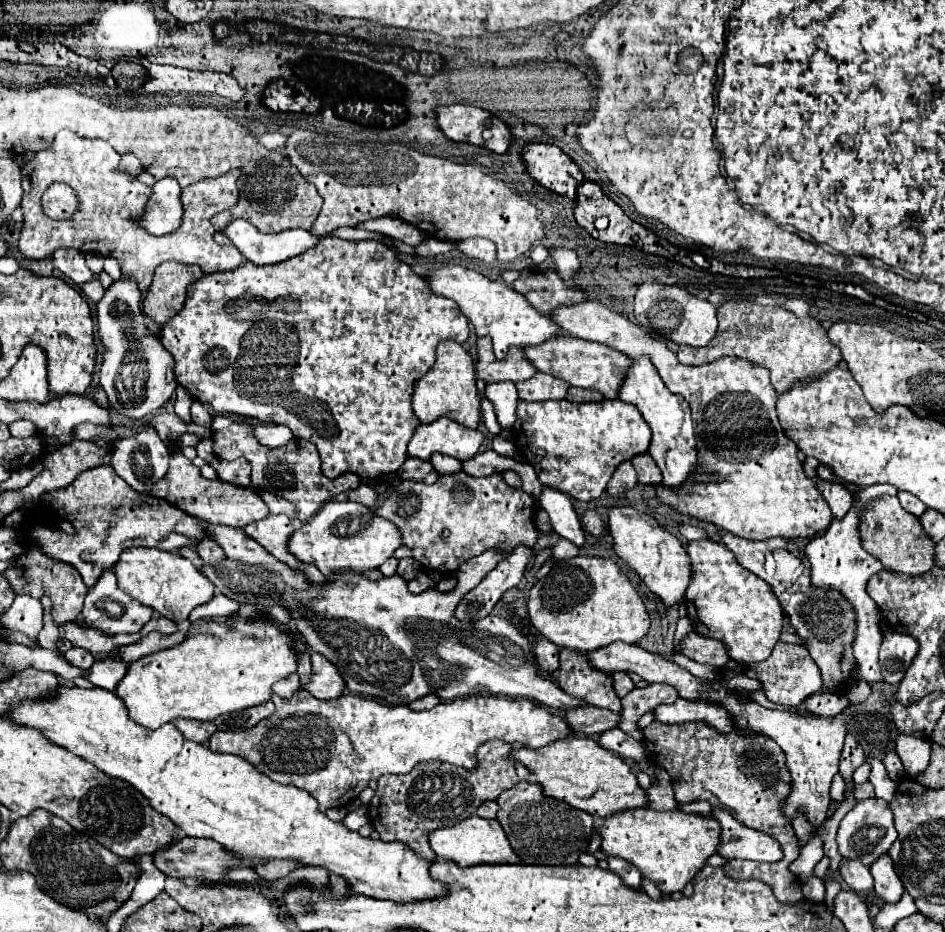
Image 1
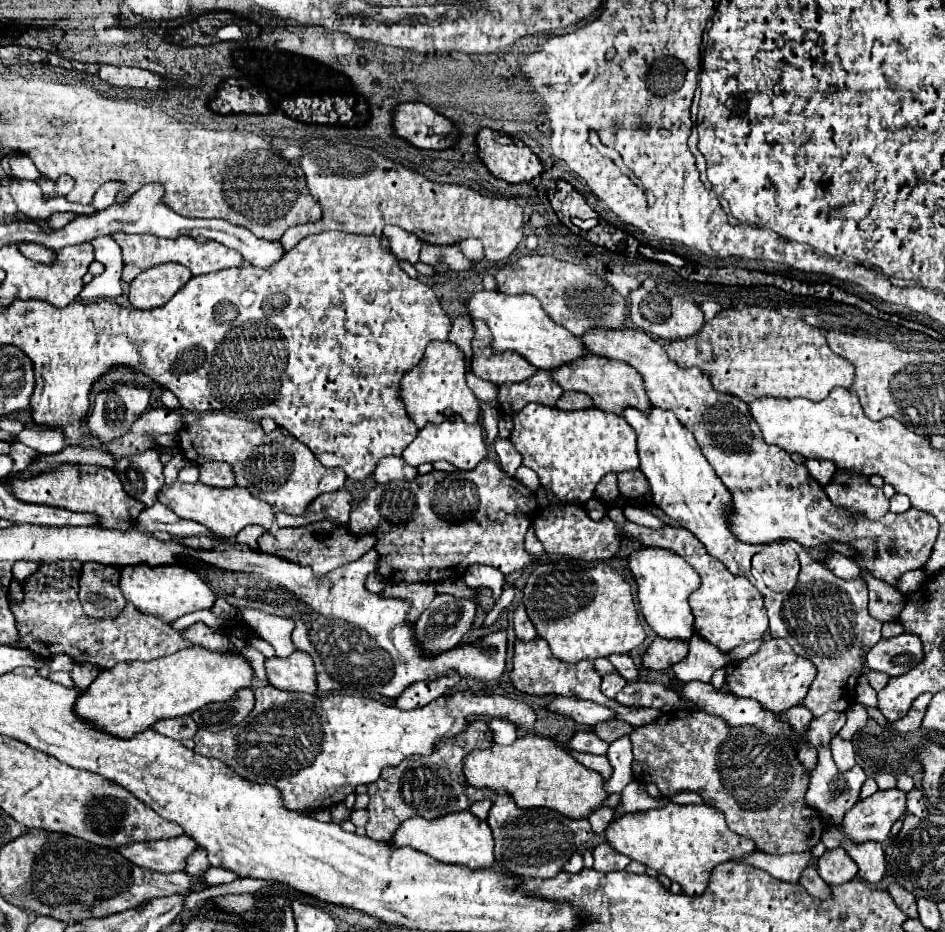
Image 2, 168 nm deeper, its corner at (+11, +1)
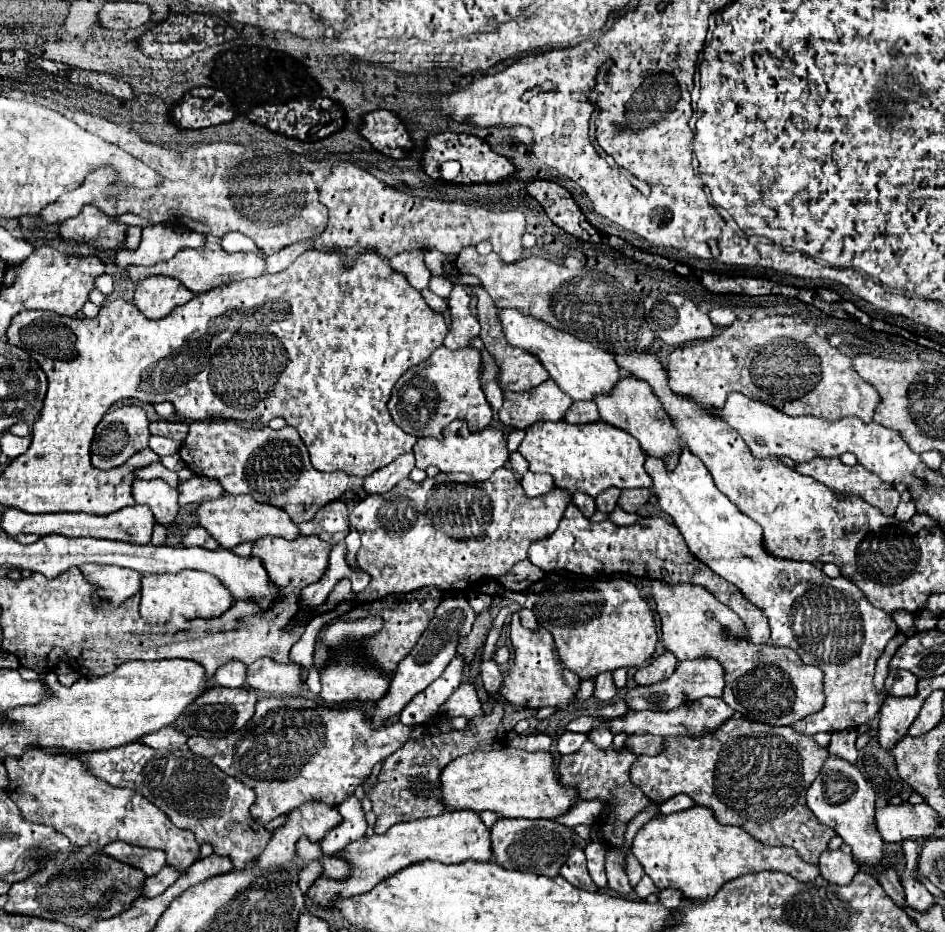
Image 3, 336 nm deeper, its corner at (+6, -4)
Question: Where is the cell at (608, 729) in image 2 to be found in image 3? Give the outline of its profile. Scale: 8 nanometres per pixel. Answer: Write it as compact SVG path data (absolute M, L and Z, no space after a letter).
M629 735L625 745L637 755L657 755L665 749L665 739L655 735Z

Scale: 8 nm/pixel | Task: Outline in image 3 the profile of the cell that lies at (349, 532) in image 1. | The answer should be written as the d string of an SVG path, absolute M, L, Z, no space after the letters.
M261 537L253 543L251 557L259 557L265 565L265 571L269 573L269 581L277 585L281 591L301 591L303 587L311 585L313 581L319 581L321 575L327 569L329 563L329 543L321 541L319 537L297 537L293 541L281 539L281 537Z

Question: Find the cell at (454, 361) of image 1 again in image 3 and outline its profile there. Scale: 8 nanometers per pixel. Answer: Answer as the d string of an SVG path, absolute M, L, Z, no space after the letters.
M439 347L427 361L407 369L399 377L387 403L391 419L413 437L441 437L441 431L455 419L465 419L473 433L485 429L493 419L493 409L481 387L481 371L483 361L477 349L449 351L447 347Z

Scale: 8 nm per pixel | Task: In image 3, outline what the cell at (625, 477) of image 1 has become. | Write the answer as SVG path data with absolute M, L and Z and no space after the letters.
M607 489L605 493L601 493L597 499L595 499L595 505L597 505L597 511L603 511L603 513L611 513L617 505L617 499L619 499L619 489Z

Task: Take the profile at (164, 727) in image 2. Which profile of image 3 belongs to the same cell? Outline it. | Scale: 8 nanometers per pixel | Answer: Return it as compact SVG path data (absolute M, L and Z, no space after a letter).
M163 727L155 733L149 733L147 737L141 737L139 741L143 745L149 745L151 749L179 749L187 741L187 737L173 727Z

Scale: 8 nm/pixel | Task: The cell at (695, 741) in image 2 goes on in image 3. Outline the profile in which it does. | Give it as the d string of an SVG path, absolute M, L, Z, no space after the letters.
M733 717L713 735L703 735L701 739L667 737L665 741L665 751L661 755L639 755L631 765L633 785L637 785L653 803L659 805L679 793L685 793L697 805L711 809L721 825L743 827L749 835L765 845L793 847L807 863L817 863L819 855L827 849L827 843L835 837L835 831L829 825L817 821L805 803L805 793L813 779L819 775L825 757L829 755L829 751L819 747L813 737L797 733L793 727L773 727L745 721L743 717Z

